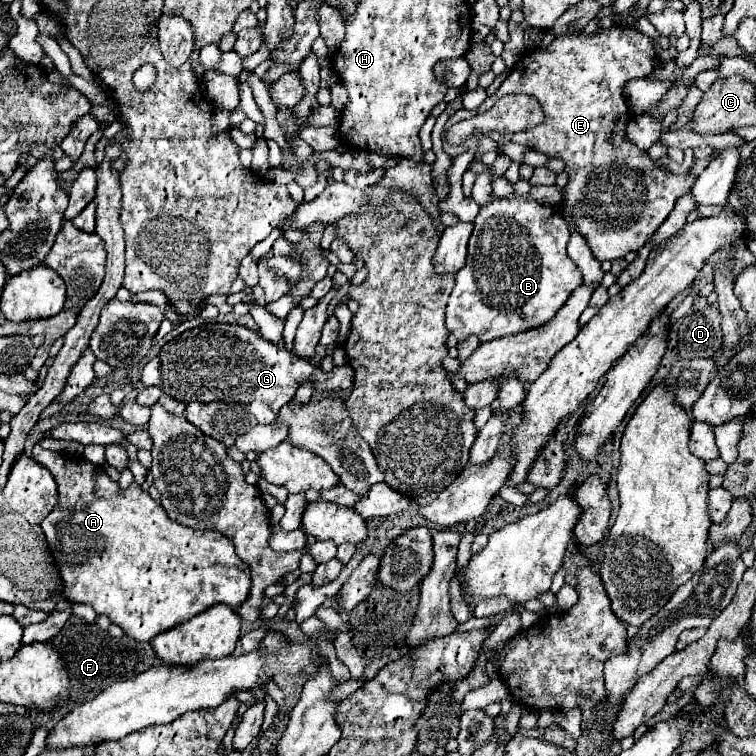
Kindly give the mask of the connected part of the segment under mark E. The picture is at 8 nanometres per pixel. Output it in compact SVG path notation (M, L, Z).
M613 26L593 34L579 32L579 34L557 36L547 48L535 48L527 52L515 64L515 68L511 70L507 80L499 86L499 90L491 94L477 110L461 108L453 112L445 128L451 128L461 120L487 112L505 94L515 92L515 94L535 96L543 106L545 122L541 126L535 126L531 130L523 130L517 134L497 134L495 142L497 144L515 142L539 152L545 152L549 156L563 158L567 164L565 170L569 172L569 182L563 188L563 204L569 206L573 214L573 222L577 224L579 232L587 238L587 244L591 246L593 256L601 262L625 258L625 254L637 252L653 236L653 232L671 214L677 198L683 196L687 190L691 190L695 184L695 178L689 174L675 176L657 168L657 164L647 156L647 152L633 146L625 136L629 114L627 114L627 102L623 98L623 86L631 78L647 78L655 64L657 64L657 56L655 56L653 40L635 28Z

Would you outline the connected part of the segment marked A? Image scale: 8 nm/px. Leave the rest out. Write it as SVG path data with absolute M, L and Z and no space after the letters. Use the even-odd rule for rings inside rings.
M37 442L33 446L33 460L45 466L57 482L57 506L41 522L41 528L61 574L61 596L65 600L89 604L97 614L107 616L139 642L149 642L153 636L193 618L213 604L227 604L231 608L243 604L251 586L249 566L237 558L231 540L221 532L191 530L169 520L167 512L139 484L131 482L129 488L121 490L119 482L113 482L101 466L85 458L51 452Z

